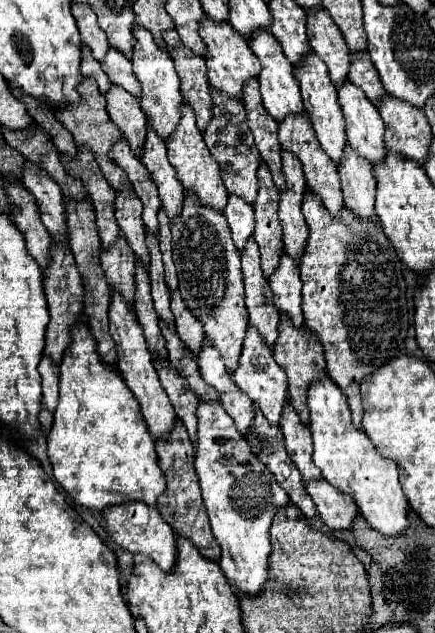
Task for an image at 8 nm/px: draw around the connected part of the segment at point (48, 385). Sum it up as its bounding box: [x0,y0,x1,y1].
[38,358,58,414]

